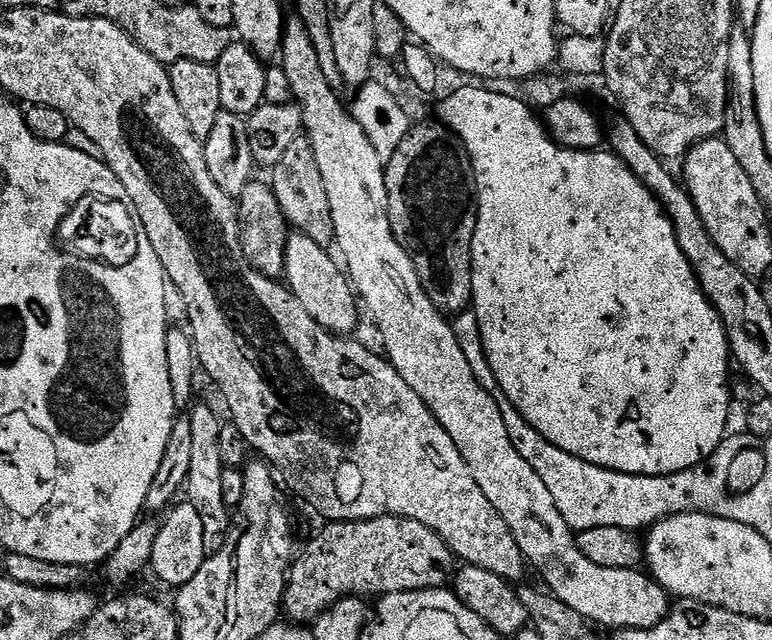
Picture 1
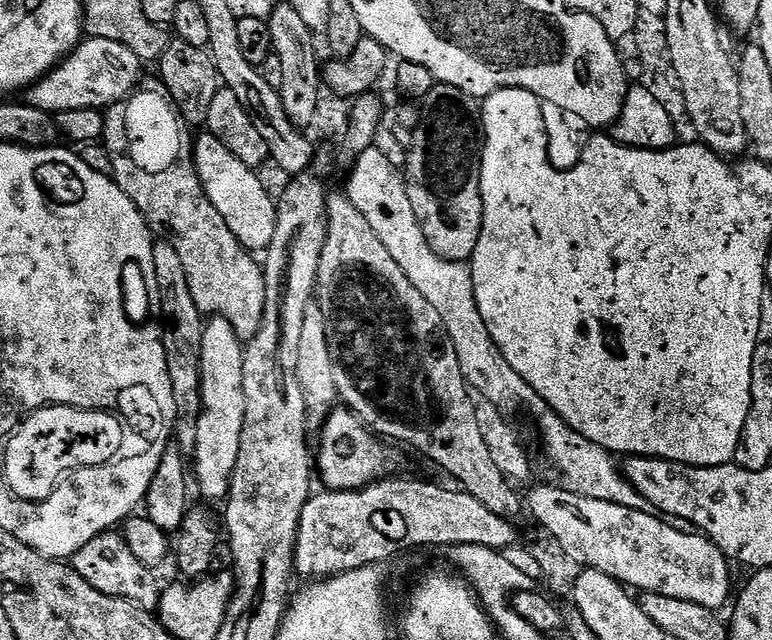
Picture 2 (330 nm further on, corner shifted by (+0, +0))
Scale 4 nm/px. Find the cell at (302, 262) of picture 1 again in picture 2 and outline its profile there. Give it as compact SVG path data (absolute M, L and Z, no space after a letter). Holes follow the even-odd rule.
M201 132L201 136L194 140L192 160L210 202L214 202L214 210L222 214L222 222L230 226L230 234L238 238L243 248L251 252L265 251L273 240L277 222L275 197L270 196L257 171L246 166L246 162L238 162L238 158L234 158L234 154L230 154L212 132Z

